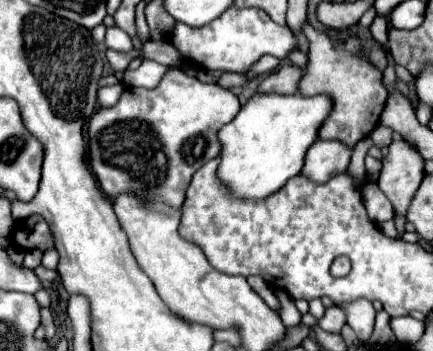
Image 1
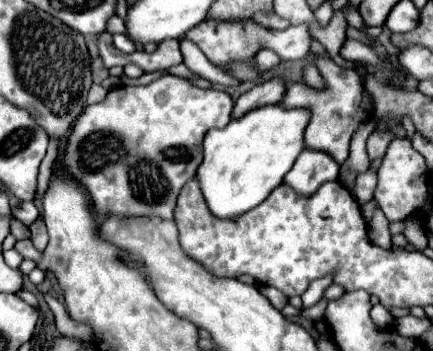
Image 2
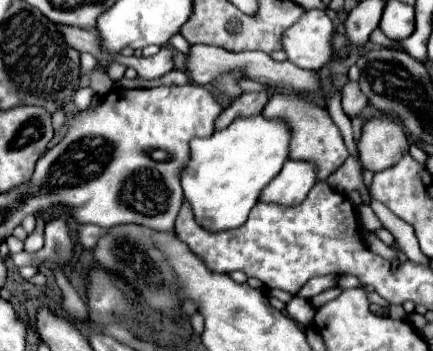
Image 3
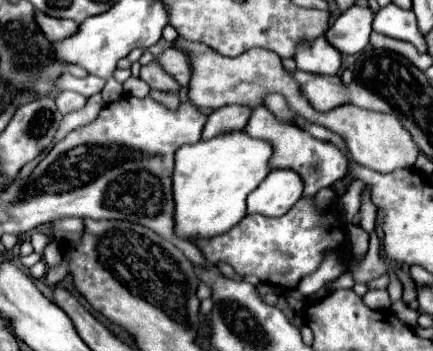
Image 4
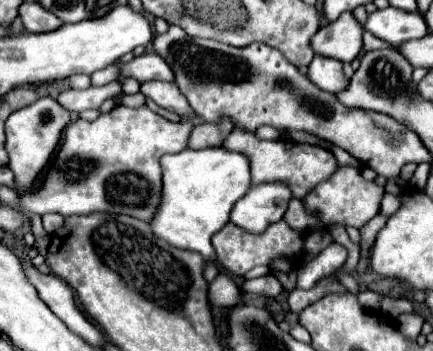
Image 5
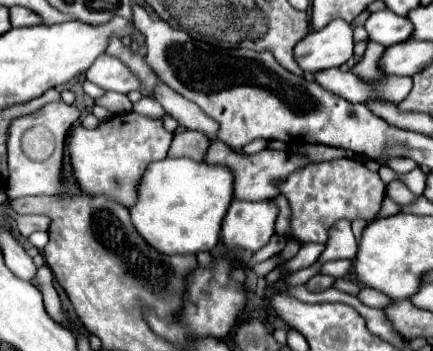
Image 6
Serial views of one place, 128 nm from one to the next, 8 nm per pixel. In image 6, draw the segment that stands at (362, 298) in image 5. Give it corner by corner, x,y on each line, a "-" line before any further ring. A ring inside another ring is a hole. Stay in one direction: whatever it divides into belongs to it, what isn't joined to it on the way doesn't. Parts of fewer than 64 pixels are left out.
319,273
306,282
306,288
308,288
310,292
320,292
320,290
327,290
330,288
332,280
334,280
333,277

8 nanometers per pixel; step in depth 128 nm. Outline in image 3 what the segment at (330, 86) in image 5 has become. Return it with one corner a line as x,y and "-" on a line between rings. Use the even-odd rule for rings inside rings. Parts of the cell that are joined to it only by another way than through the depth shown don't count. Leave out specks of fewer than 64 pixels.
306,10
306,14
284,32
282,44
288,60
306,70
324,68
332,54
334,24
324,10

